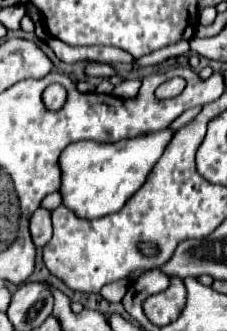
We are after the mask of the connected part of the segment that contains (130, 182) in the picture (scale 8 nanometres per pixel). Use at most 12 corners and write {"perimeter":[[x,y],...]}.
{"perimeter":[[173,132],[69,144],[63,206],[83,220],[121,210]]}

